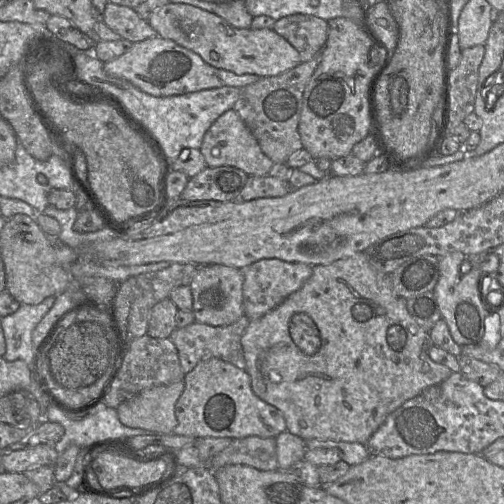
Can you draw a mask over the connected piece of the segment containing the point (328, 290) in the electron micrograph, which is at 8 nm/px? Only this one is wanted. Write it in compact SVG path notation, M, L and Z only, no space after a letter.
M364 252L354 253L328 265L316 265L313 266L310 278L300 289L261 318L250 320L241 338L241 344L246 361L245 370L250 376L252 390L260 399L281 411L286 421L286 430L291 434L304 440L320 439L366 444L389 414L428 387L443 382L453 373L447 366L436 363L430 358L428 350L432 343L429 332L409 314L406 299L395 294L389 275L376 270Z

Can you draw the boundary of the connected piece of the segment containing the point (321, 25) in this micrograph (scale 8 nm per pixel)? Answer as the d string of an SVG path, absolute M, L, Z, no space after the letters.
M293 14L276 20L273 30L298 51L301 63L305 63L323 49L329 26L313 15Z

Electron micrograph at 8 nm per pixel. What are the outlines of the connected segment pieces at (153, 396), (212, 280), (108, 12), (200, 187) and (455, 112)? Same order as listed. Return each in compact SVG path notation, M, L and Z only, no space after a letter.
M184 381L145 389L116 408L118 418L130 428L172 434L177 425L175 404L183 390Z
M221 264L197 266L199 266L198 271L190 284L193 295L192 312L195 320L211 326L227 326L245 315L243 303L244 276L242 271Z
M108 1L105 7L103 21L121 38L137 43L146 39L158 37L158 33L143 20L135 9L114 4Z
M232 166L209 167L189 178L181 193L188 201L236 201L249 175Z
M476 45L461 51L458 66L449 77L449 123L456 126L474 112L479 67L485 53L484 45Z

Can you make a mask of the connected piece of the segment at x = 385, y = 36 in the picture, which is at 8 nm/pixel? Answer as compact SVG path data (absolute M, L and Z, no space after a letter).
M387 2L376 3L364 12L374 36L386 47L388 55L392 57L398 43L399 29Z

